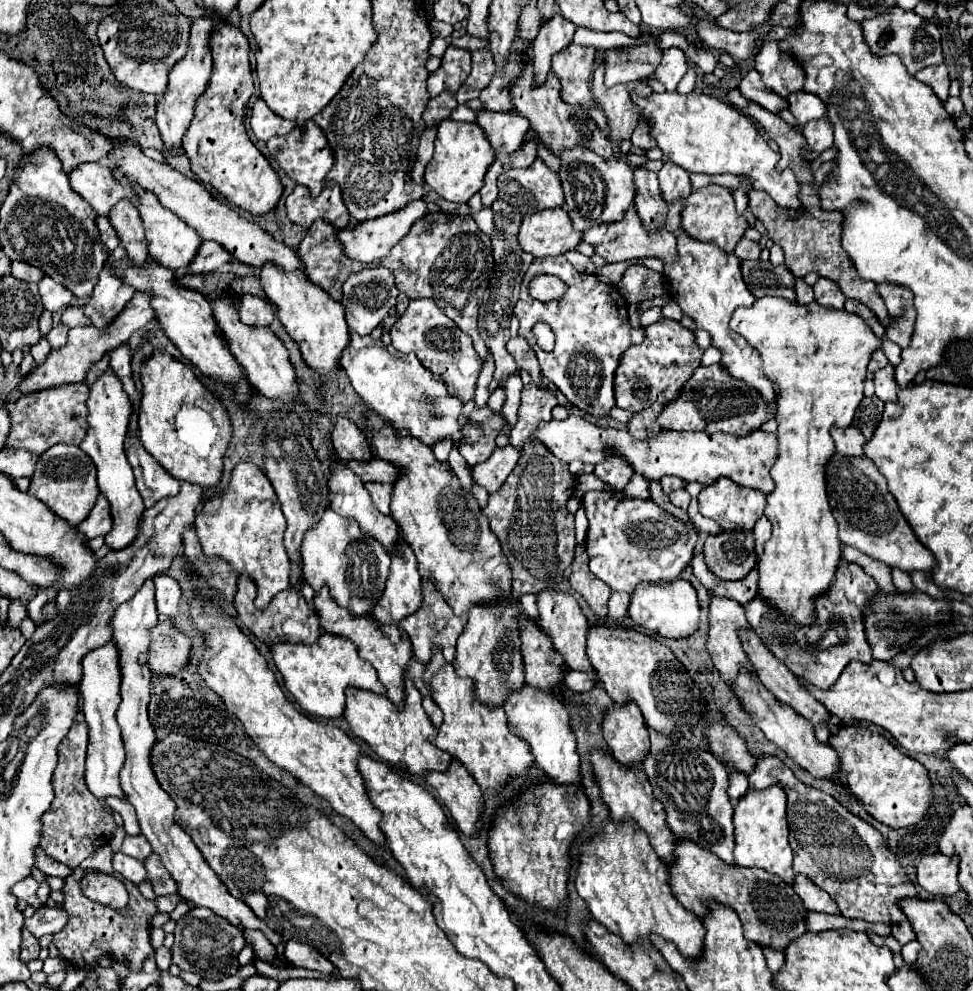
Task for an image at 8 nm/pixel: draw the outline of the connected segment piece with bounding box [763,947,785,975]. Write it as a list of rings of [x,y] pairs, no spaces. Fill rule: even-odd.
[[[763,947],[763,955],[765,955],[765,959],[767,959],[767,967],[769,967],[769,971],[771,971],[773,975],[777,975],[779,969],[783,967],[783,963],[785,963],[785,957],[779,955],[779,953],[773,951],[773,949],[767,949],[767,947]]]

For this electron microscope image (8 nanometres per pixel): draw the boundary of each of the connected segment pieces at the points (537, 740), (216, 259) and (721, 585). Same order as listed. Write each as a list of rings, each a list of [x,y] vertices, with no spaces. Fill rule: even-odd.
[[[529,685],[515,693],[505,703],[507,725],[513,735],[527,741],[531,745],[531,753],[535,755],[535,765],[557,785],[575,785],[581,787],[581,761],[575,747],[575,735],[569,725],[567,707],[549,691],[537,691]]]
[[[203,241],[195,261],[187,267],[177,271],[177,275],[185,275],[185,273],[209,273],[209,271],[217,271],[217,269],[227,269],[231,263],[233,255],[229,255],[229,251],[225,251],[225,247],[221,247],[219,243],[213,241]]]
[[[695,555],[691,561],[693,573],[695,577],[717,597],[727,597],[733,601],[739,601],[741,605],[747,603],[749,599],[753,599],[757,595],[757,565],[755,569],[747,575],[747,579],[739,579],[739,581],[721,581],[717,579],[705,565],[703,555]]]

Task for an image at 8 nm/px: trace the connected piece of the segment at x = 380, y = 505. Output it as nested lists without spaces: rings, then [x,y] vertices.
[[[365,483],[375,509],[379,509],[381,513],[389,515],[389,503],[391,503],[391,495],[393,495],[393,485],[391,483]]]

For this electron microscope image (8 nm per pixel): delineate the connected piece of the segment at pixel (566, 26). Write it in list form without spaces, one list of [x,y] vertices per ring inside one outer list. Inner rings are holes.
[[[553,15],[547,23],[541,25],[537,39],[533,41],[531,57],[533,57],[533,67],[535,67],[535,83],[541,85],[551,69],[551,57],[565,49],[575,35],[575,25],[569,23],[567,19],[561,19],[561,15]]]

